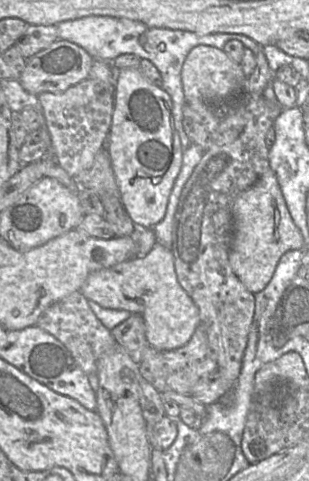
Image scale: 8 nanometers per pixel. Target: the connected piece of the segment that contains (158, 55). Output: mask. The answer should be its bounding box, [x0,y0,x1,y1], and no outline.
[55,16,263,148]

